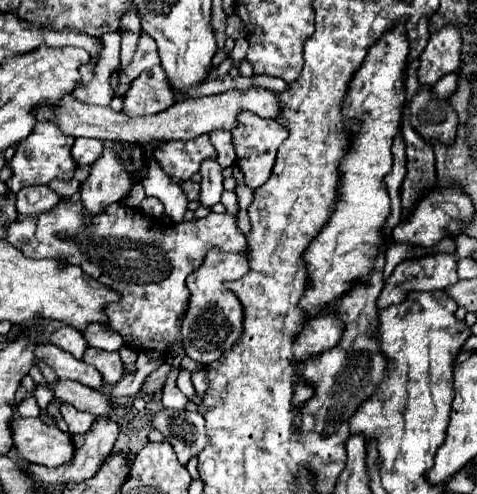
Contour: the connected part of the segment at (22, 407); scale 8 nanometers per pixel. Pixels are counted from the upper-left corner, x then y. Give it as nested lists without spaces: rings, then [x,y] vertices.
[[[30,396],[22,401],[18,405],[17,411],[21,417],[39,417],[40,415],[40,408],[34,396]]]

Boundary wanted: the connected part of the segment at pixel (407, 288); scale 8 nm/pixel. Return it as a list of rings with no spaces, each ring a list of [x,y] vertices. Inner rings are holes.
[[[429,254],[401,262],[377,300],[377,308],[387,308],[409,296],[409,292],[435,292],[453,286],[457,278],[457,254]]]

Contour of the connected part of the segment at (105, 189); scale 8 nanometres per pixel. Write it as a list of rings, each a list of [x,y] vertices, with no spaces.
[[[105,142],[103,156],[93,164],[89,178],[81,184],[81,204],[85,208],[85,224],[105,212],[105,208],[121,200],[129,190],[129,174],[121,160],[111,152],[113,142]]]

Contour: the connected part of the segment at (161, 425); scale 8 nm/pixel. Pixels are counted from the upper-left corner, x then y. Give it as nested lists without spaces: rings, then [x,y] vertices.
[[[163,408],[155,414],[153,428],[157,428],[175,448],[175,454],[181,464],[187,464],[189,458],[195,454],[193,442],[207,442],[205,418],[197,412]]]

